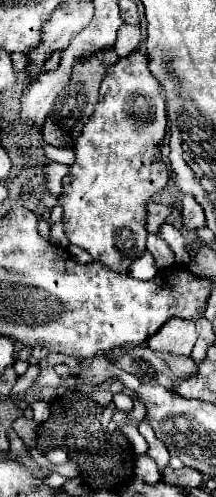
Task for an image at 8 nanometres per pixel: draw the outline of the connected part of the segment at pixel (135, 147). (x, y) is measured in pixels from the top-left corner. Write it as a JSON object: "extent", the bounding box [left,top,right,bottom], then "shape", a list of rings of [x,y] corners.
{"extent":[60,51,170,269],"shape":[[[132,51],[106,71],[98,107],[72,145],[74,163],[68,165],[72,179],[60,199],[68,241],[110,269],[128,269],[146,249],[146,205],[156,191],[170,183],[170,171],[158,149],[164,137],[162,87],[150,75],[146,55]]]}

